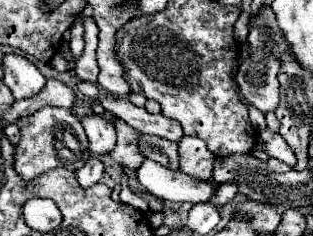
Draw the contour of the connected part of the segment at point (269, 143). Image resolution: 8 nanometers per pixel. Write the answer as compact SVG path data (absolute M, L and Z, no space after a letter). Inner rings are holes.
M266 128L258 136L264 140L264 152L266 154L274 154L278 160L282 160L282 162L286 162L286 164L290 164L294 168L294 164L296 164L294 152L290 150L290 146L286 146L286 140L280 134L274 134L274 132L270 132Z

